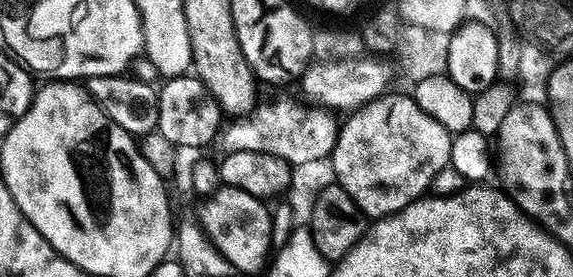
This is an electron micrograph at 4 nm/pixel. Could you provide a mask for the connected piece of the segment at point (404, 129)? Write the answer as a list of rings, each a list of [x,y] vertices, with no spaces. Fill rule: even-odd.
[[[383,93],[345,116],[334,146],[333,178],[356,201],[363,215],[377,221],[402,211],[430,191],[430,182],[450,162],[451,132],[432,121],[409,95]]]

